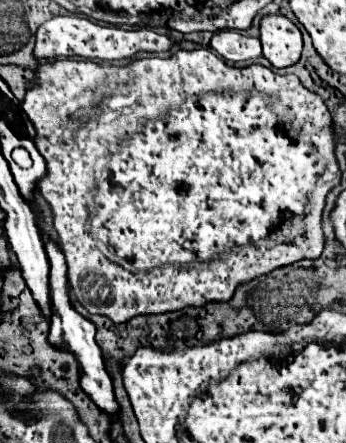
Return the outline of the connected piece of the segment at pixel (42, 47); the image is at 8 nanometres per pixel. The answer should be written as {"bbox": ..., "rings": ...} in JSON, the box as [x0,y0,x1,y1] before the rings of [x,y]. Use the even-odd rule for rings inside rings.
{"bbox":[35,16,175,62],"rings":[[[53,16],[37,30],[35,60],[63,60],[63,58],[89,58],[89,60],[105,60],[105,62],[117,62],[117,60],[131,60],[141,52],[169,52],[175,46],[175,42],[169,36],[157,34],[149,28],[141,30],[123,30],[113,26],[99,26],[95,22],[89,22],[79,16]]]}

